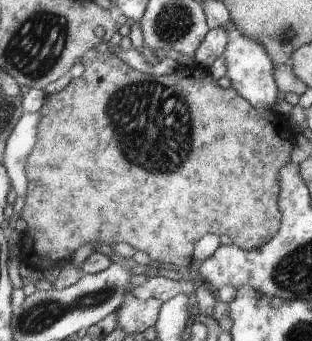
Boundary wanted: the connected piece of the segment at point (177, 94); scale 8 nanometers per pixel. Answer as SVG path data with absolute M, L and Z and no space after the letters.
M95 48L85 51L79 62L83 65L83 72L67 83L59 93L46 96L43 105L39 108L39 124L35 149L27 155L25 161L26 189L25 205L20 218L25 222L25 231L19 237L18 258L29 268L43 271L54 266L60 267L70 260L75 250L83 243L105 243L112 246L117 241L131 245L134 250L145 252L151 263L157 266L173 265L177 270L185 270L192 260L195 244L206 234L217 236L227 235L234 247L245 251L257 249L271 241L281 225L281 211L278 207L278 195L281 193L279 171L287 163L291 163L290 153L295 144L295 134L291 132L287 116L280 115L273 109L258 109L239 96L235 89L222 89L216 85L210 73L194 64L179 65L170 75L148 75L139 73L123 63L113 53L97 53Z

